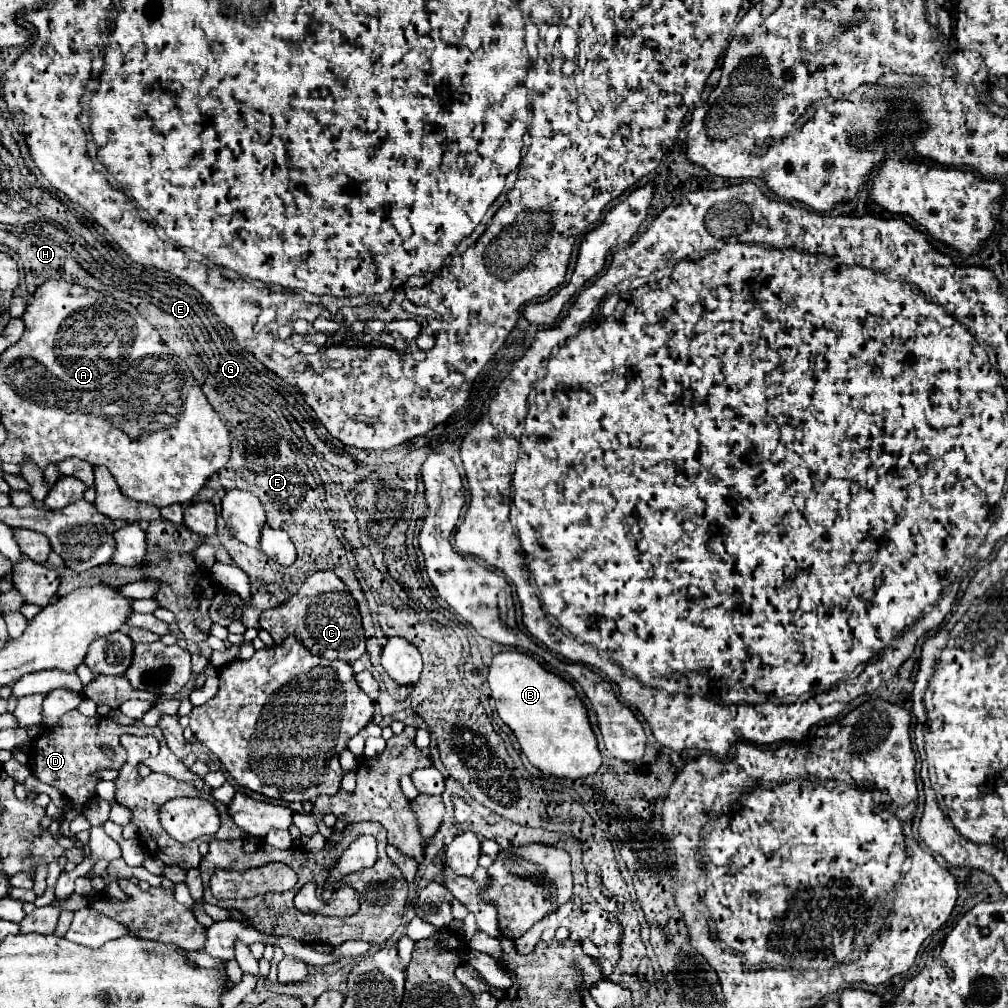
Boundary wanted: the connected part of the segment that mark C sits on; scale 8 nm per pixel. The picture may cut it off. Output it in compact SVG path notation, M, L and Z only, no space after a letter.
M319 570L307 576L295 596L261 614L259 626L273 636L275 644L281 644L289 634L295 634L313 654L327 660L355 662L365 654L365 632L357 600L351 596L343 580L331 570Z

